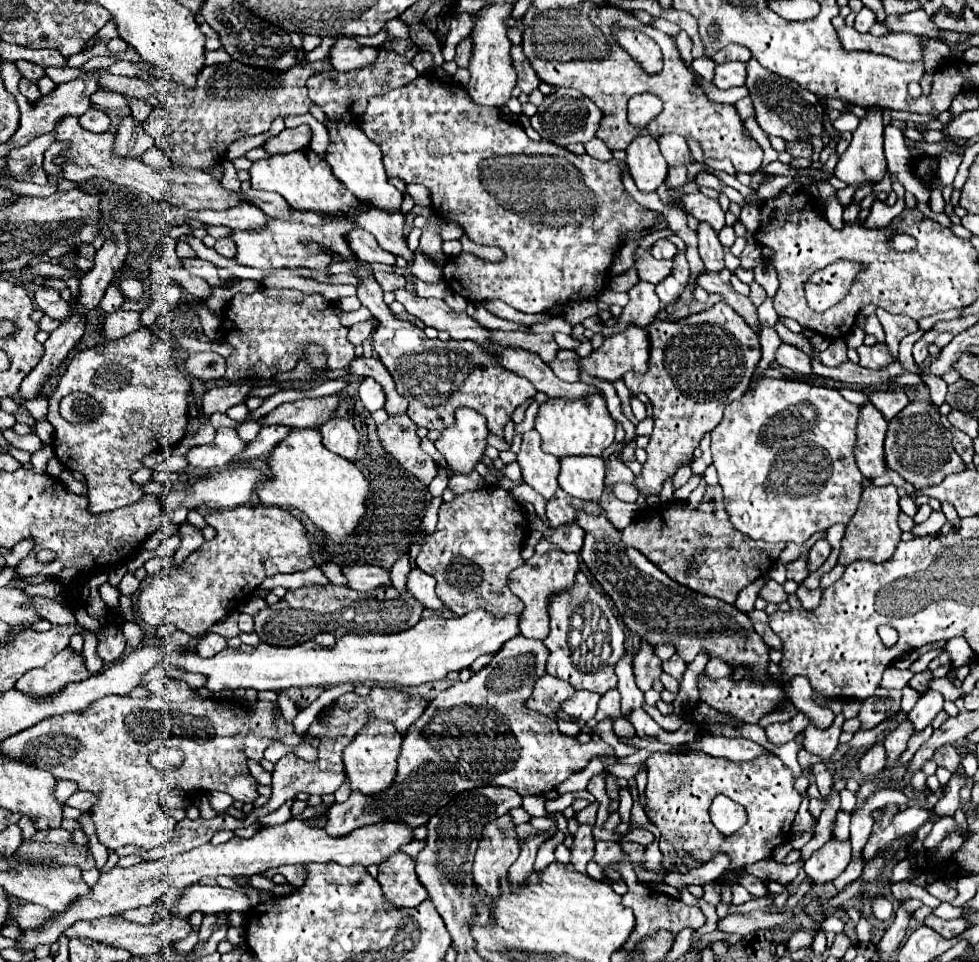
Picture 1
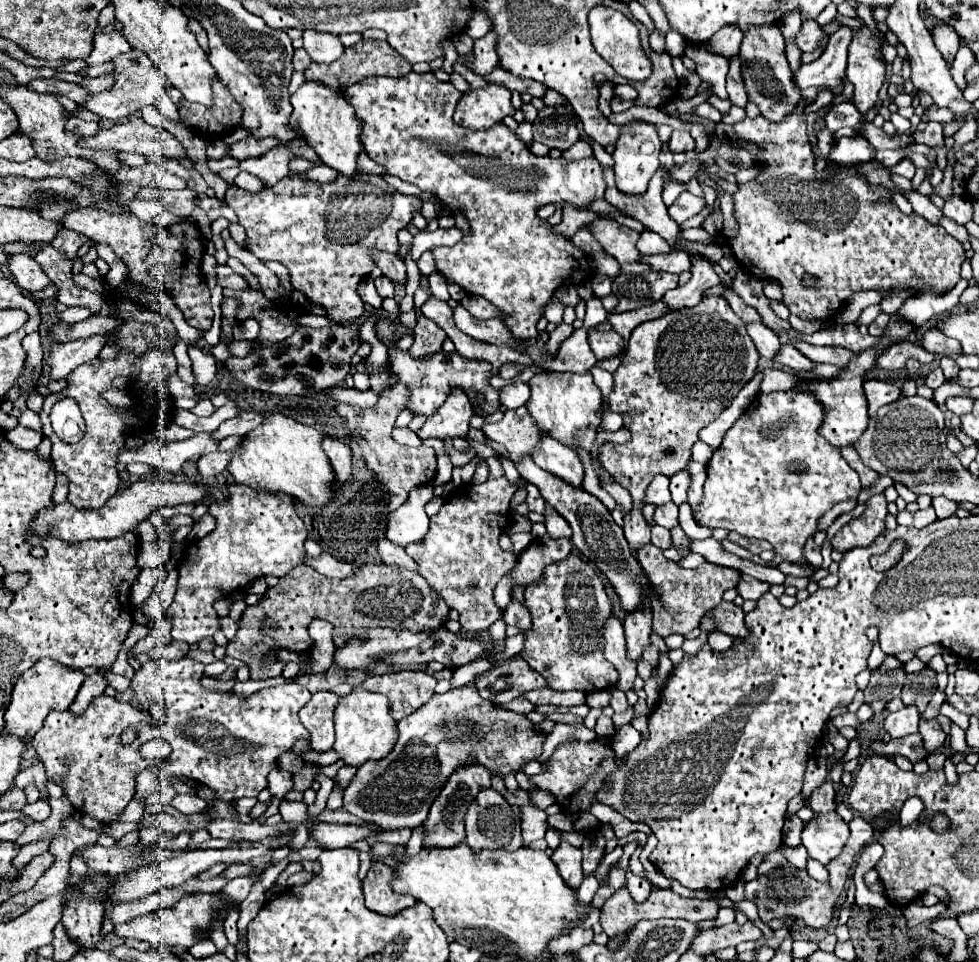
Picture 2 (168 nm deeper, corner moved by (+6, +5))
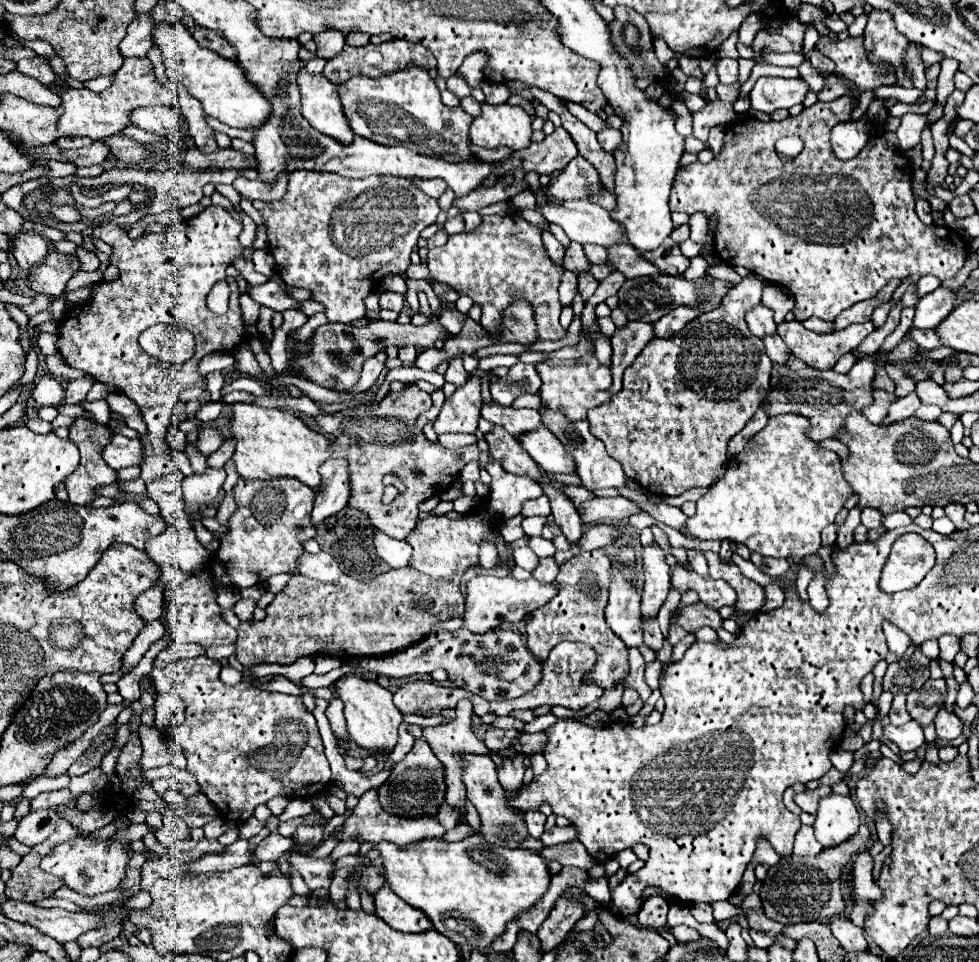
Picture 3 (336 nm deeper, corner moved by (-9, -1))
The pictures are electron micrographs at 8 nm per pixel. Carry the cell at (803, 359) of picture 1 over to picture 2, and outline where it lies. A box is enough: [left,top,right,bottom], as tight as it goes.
[747,322,779,358]

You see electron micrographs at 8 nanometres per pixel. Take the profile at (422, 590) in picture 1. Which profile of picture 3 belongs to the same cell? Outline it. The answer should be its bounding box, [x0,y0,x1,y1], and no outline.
[374,532,412,568]

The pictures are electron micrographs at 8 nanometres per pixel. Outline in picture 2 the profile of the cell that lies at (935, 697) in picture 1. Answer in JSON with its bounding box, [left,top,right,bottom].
[883,706,919,738]

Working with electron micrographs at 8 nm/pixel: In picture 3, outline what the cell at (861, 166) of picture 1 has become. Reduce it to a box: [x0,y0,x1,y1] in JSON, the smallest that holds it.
[862,10,908,74]

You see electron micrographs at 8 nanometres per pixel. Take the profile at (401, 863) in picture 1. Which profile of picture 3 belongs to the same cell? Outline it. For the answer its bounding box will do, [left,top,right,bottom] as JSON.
[376,884,432,932]

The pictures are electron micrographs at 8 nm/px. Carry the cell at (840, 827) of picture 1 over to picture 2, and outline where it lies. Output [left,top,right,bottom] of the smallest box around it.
[807,782,835,812]

